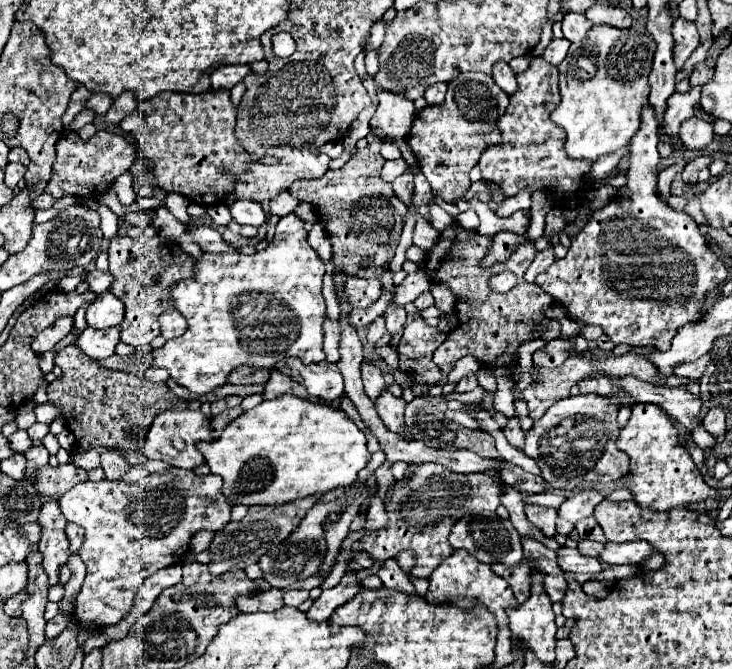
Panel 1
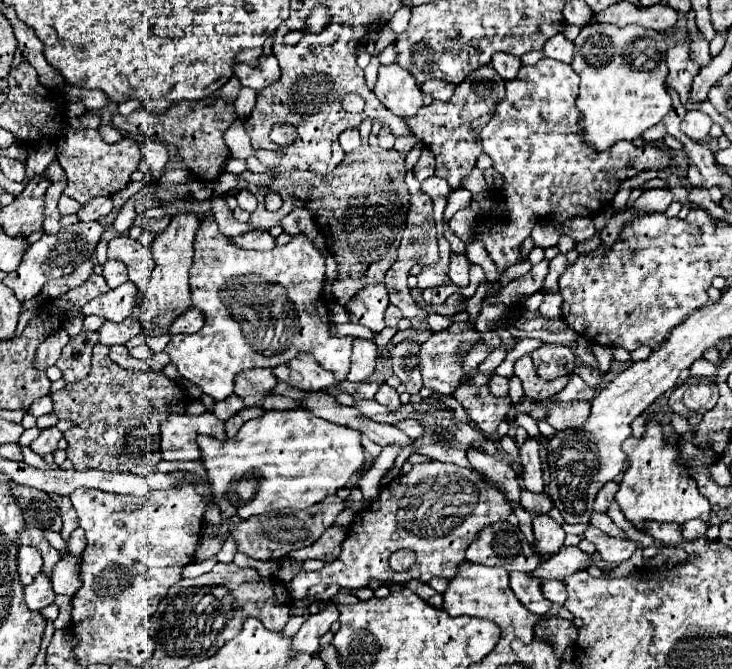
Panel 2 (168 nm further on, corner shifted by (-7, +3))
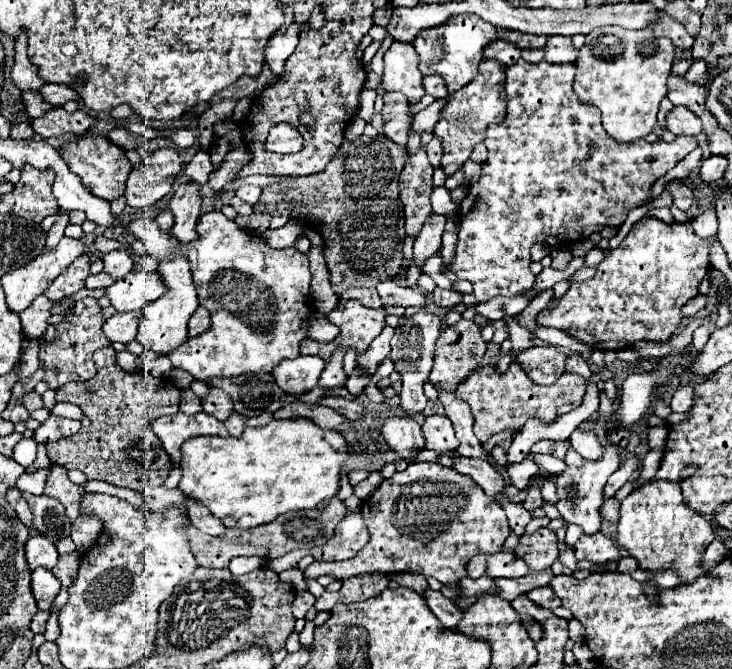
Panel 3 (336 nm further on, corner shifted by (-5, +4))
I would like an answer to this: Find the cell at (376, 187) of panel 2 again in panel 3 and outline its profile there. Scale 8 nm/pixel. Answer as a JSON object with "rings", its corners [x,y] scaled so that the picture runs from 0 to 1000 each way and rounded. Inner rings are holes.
{"rings":[[[486,206],[470,209],[467,224],[448,242],[443,257],[380,269],[366,281],[358,281],[355,299],[347,305],[347,317],[366,317],[372,323],[391,323],[423,344],[432,344],[443,359],[443,383],[451,404],[451,425],[459,439],[467,439],[478,428],[514,428],[538,416],[549,401],[549,365],[552,365],[552,308],[544,293],[544,266],[555,242],[555,221],[533,206]]]}

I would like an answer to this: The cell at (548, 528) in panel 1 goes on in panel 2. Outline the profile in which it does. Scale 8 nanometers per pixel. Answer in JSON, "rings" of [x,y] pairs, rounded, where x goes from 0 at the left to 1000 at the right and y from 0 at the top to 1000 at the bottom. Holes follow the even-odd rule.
{"rings":[[[735,770],[730,773],[730,812],[727,821],[732,824],[735,833],[740,833],[740,839],[751,836],[754,830],[760,830],[760,824],[765,824],[765,818],[770,815],[770,791],[751,776],[749,770]]]}

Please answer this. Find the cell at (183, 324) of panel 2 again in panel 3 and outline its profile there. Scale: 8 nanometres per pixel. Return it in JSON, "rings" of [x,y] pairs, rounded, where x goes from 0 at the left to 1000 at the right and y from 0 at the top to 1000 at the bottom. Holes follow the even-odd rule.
{"rings":[[[270,457],[270,463],[262,469],[257,481],[257,499],[270,502],[287,490],[287,466],[279,457]]]}

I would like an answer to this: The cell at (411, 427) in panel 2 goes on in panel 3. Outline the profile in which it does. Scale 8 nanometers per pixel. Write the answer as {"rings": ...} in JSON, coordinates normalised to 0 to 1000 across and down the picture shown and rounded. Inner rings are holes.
{"rings":[[[585,622],[577,634],[577,649],[585,673],[598,679],[620,676],[626,670],[626,658],[617,643],[617,631],[612,622]]]}

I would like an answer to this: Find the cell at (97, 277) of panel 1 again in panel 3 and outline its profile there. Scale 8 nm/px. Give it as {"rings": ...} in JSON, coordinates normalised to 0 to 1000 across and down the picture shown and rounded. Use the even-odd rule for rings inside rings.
{"rings":[[[167,374],[142,380],[139,392],[142,392],[142,407],[150,410],[156,419],[169,416],[169,413],[172,413],[175,407],[180,407],[180,401],[183,401],[180,386],[178,386],[172,377],[167,377]]]}

